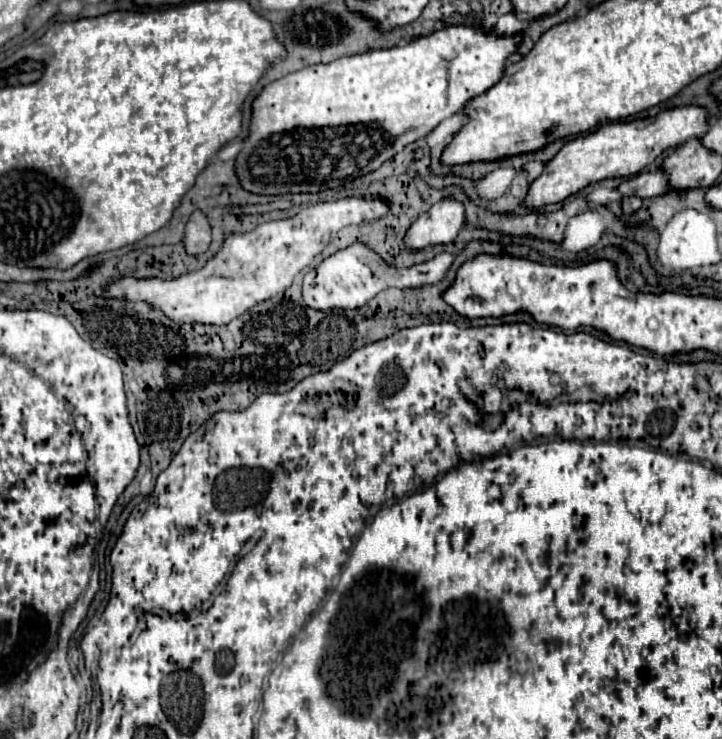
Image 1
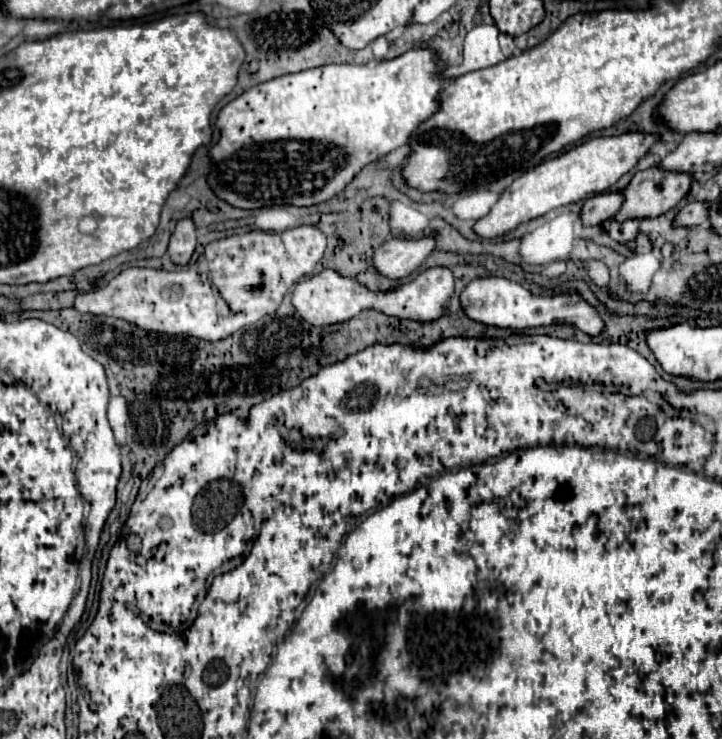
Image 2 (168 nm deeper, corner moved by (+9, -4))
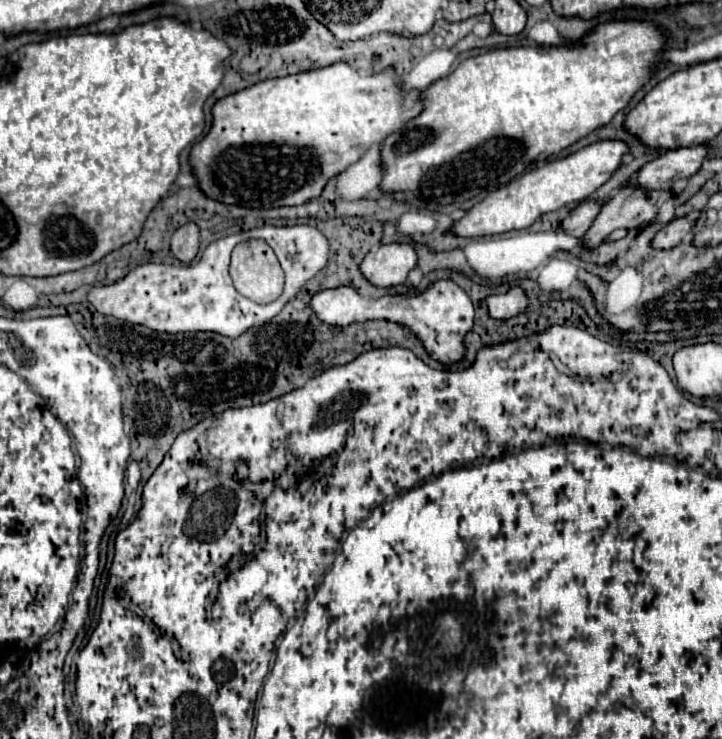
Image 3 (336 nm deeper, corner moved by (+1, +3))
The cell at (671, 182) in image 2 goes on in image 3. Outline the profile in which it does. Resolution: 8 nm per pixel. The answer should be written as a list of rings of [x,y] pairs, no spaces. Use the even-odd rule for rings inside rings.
[[[622,186],[620,192],[618,192],[610,202],[606,202],[606,204],[602,206],[602,210],[600,210],[598,216],[596,216],[596,220],[592,222],[592,226],[590,226],[590,228],[586,230],[586,234],[582,236],[582,244],[584,244],[588,250],[594,250],[594,248],[598,248],[598,246],[606,240],[606,236],[608,236],[610,232],[614,232],[616,228],[632,230],[632,228],[640,228],[642,224],[650,224],[650,222],[656,218],[660,206],[662,206],[666,200],[670,200],[670,198],[672,198],[672,192],[670,192],[670,190],[644,192],[644,190],[640,190],[640,188]]]

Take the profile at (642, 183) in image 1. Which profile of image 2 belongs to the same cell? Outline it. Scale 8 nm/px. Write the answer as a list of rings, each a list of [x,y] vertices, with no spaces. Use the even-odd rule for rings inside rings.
[[[606,191],[598,193],[594,197],[588,197],[584,207],[582,207],[582,221],[586,225],[602,225],[604,221],[612,219],[624,203],[624,193],[622,191]]]

